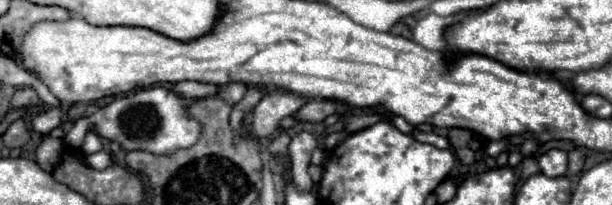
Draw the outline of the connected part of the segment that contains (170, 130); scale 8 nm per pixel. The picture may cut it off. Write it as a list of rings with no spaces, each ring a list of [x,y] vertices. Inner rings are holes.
[[[164,87],[138,89],[118,97],[104,109],[98,109],[90,121],[94,123],[98,135],[118,141],[124,149],[142,149],[156,155],[170,155],[178,149],[190,147],[200,137],[200,123],[188,119],[182,99]]]

